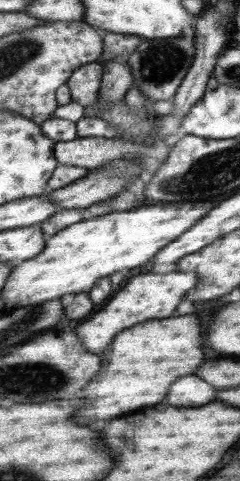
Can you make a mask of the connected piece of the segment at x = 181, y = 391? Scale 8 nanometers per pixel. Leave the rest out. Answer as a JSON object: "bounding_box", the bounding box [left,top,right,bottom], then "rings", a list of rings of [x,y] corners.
{"bounding_box":[167,375,217,407],"rings":[[[187,375],[175,381],[171,393],[167,393],[167,403],[175,407],[199,407],[213,401],[215,393],[217,391],[213,385],[205,383],[195,375]]]}

